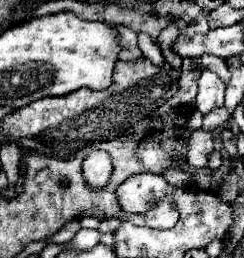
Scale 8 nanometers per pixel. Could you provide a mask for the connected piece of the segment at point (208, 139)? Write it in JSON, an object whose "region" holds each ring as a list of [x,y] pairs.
{"region":[[[197,129],[191,133],[189,137],[189,145],[187,145],[187,163],[191,167],[205,167],[207,165],[207,155],[213,149],[213,135],[209,131]]]}

